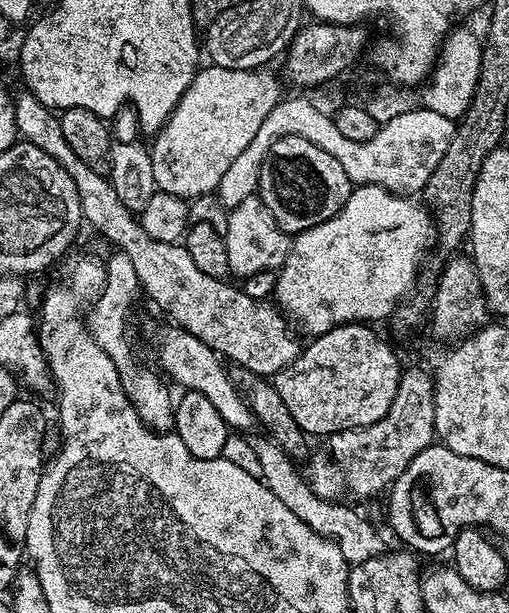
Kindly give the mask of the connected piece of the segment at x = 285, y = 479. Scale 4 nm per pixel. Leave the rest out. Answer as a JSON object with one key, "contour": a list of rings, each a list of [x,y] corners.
{"contour":[[[269,438],[262,439],[252,441],[255,458],[259,458],[259,466],[263,466],[260,479],[264,480],[271,494],[275,494],[275,498],[279,498],[283,506],[287,506],[287,510],[292,510],[298,518],[303,518],[303,522],[307,522],[307,526],[311,526],[315,534],[335,542],[335,546],[339,546],[339,554],[343,554],[343,558],[351,566],[367,562],[367,558],[375,558],[386,551],[387,545],[381,541],[380,534],[365,517],[360,516],[355,509],[348,508],[345,502],[332,502],[316,496],[309,489],[308,481],[302,469],[301,472],[297,469],[300,467],[295,461]]]}

